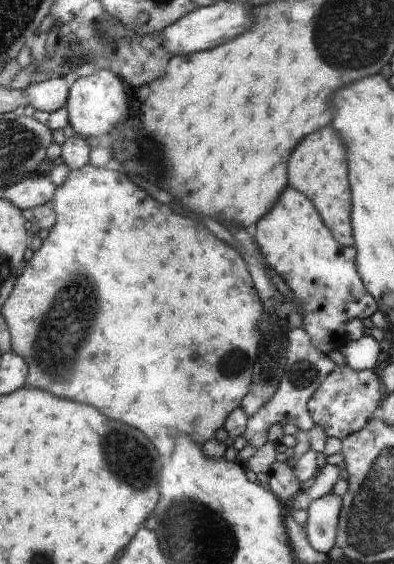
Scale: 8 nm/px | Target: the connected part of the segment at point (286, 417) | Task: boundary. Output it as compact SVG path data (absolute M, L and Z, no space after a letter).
M296 328L289 332L289 344L287 346L287 363L285 371L278 383L278 390L274 396L259 411L252 414L247 420L244 431L246 442L259 449L268 442L268 430L274 424L294 424L300 430L309 431L315 426L307 409L308 401L312 398L316 389L324 382L324 379L336 368L337 365L328 355L323 355L312 346L308 333L302 328Z

